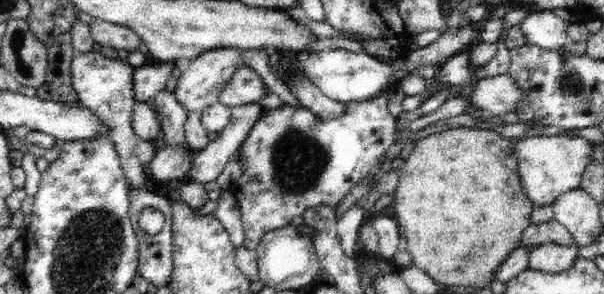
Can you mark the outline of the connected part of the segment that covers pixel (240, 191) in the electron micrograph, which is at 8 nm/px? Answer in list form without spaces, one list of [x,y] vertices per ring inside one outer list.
[[[391,90],[383,92],[379,97],[373,98],[371,101],[358,101],[351,102],[346,105],[346,114],[342,117],[336,117],[336,119],[323,119],[319,115],[312,114],[310,109],[302,106],[300,108],[293,108],[285,105],[276,110],[268,110],[264,108],[260,119],[254,123],[250,133],[244,137],[244,143],[238,147],[238,150],[234,153],[238,156],[238,162],[242,166],[240,177],[238,177],[234,184],[231,185],[229,190],[236,196],[238,200],[239,208],[241,209],[241,220],[243,228],[245,229],[245,241],[243,247],[255,250],[261,243],[262,237],[268,233],[268,231],[274,231],[274,229],[280,229],[280,227],[286,227],[292,221],[293,217],[302,215],[306,209],[311,207],[328,205],[336,209],[338,203],[346,197],[346,194],[352,187],[358,185],[370,171],[372,167],[380,165],[385,159],[385,153],[388,148],[396,142],[395,126],[397,118],[393,117],[388,111],[388,94]]]

